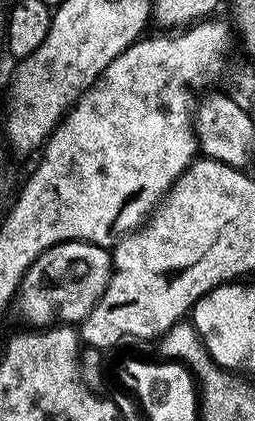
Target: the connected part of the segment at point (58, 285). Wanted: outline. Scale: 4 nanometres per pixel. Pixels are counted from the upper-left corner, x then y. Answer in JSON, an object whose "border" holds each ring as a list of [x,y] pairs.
{"border":[[[65,241],[53,245],[33,261],[22,275],[16,304],[30,327],[49,327],[59,323],[81,323],[96,307],[108,287],[112,253],[107,246],[89,245],[86,241]]]}

